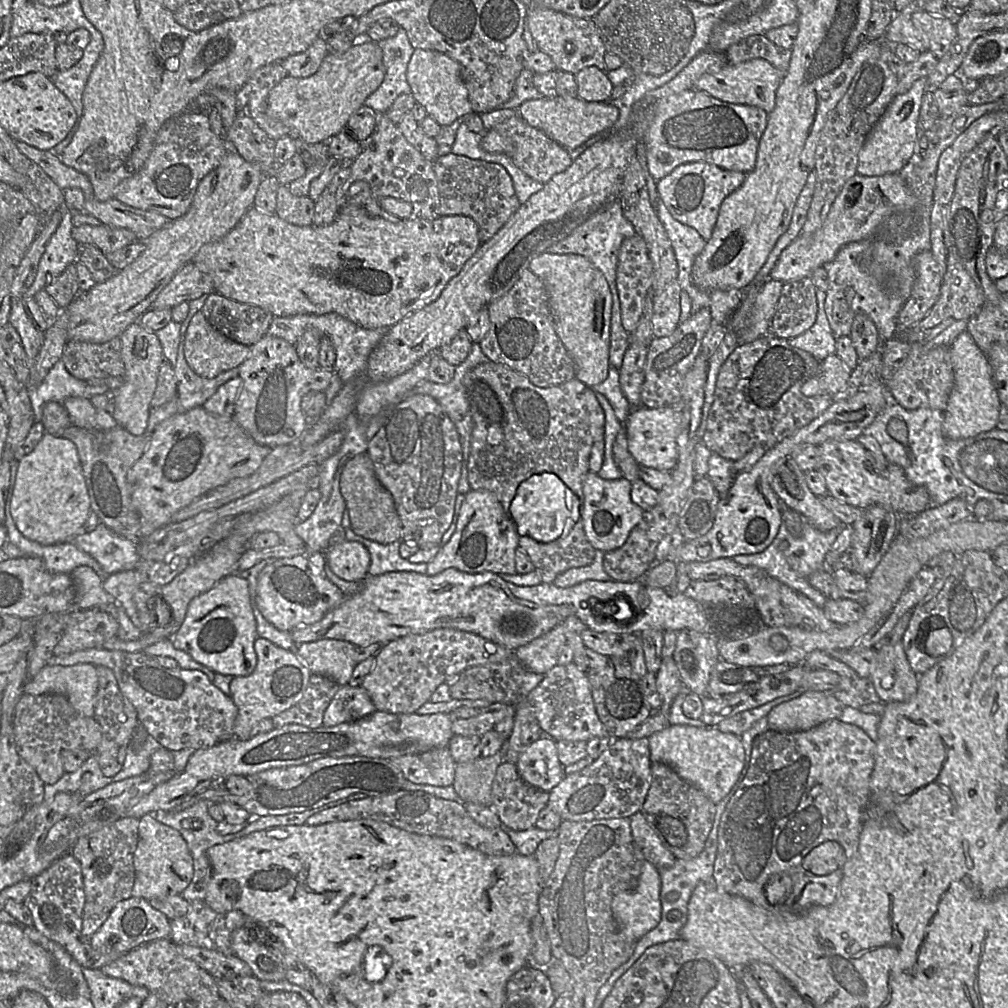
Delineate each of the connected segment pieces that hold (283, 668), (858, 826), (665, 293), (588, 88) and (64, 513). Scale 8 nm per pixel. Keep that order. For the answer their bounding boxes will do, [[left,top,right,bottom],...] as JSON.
[[230,638,312,740],[712,719,876,911],[652,278,682,338],[575,66,614,102],[10,434,91,545]]

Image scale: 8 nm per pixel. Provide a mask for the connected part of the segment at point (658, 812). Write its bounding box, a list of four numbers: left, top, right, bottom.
[640,763,717,860]

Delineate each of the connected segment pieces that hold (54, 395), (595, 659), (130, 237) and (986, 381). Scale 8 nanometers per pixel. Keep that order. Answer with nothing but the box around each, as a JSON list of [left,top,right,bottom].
[[25,361,108,422],[585,647,661,738],[72,224,145,256],[943,330,1002,440]]

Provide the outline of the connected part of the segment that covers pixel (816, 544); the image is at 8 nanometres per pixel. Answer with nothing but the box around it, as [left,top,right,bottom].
[732,520,842,608]

